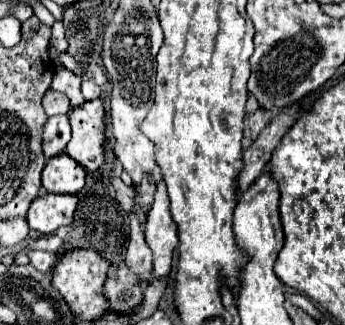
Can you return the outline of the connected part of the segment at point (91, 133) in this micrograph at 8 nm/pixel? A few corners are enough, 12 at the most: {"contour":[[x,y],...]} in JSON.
{"contour":[[100,99],[70,115],[72,139],[66,153],[98,171],[108,143]]}

